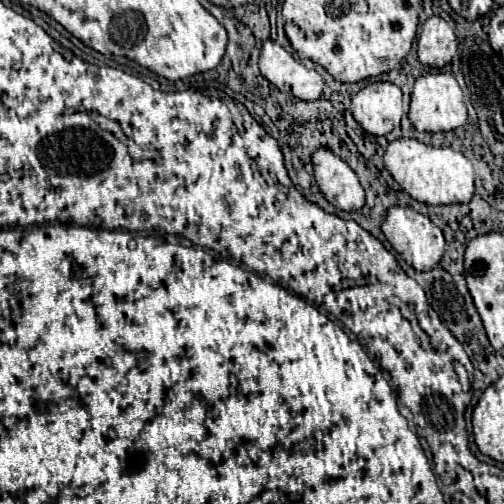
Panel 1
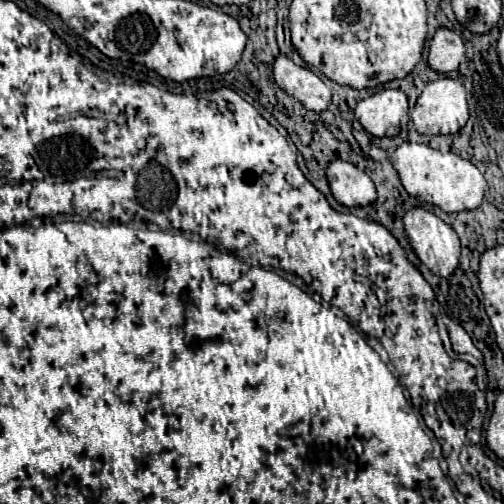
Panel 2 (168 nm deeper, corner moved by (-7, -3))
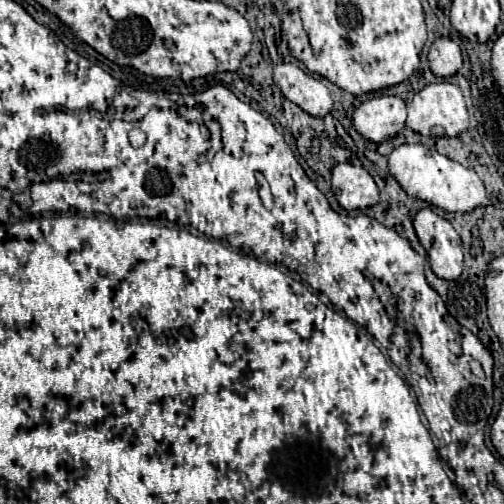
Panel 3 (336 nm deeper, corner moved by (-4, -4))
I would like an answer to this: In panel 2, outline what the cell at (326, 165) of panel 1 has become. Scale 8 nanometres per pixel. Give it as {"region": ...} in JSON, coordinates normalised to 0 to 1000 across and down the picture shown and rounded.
{"region":[[[663,317],[651,329],[647,349],[663,393],[690,413],[734,409],[746,397],[746,373],[738,353],[694,321]]]}

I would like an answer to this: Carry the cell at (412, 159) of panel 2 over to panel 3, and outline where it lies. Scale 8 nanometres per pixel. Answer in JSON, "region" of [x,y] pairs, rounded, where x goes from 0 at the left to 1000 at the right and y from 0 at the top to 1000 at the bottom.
{"region":[[[792,288],[772,308],[772,339],[792,359],[792,367],[808,379],[808,387],[819,387],[835,399],[847,399],[879,419],[891,423],[927,423],[938,419],[950,407],[966,407],[966,387],[958,359],[946,351],[946,343],[931,331],[919,331],[915,323],[895,319],[891,312],[867,304],[863,296],[851,296],[843,288]]]}

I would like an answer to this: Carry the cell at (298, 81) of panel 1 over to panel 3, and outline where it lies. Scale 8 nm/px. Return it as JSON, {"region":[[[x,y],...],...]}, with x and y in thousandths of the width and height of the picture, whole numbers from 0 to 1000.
{"region":[[[577,125],[546,129],[542,161],[573,200],[593,208],[621,232],[645,232],[661,212],[649,173],[589,129]]]}

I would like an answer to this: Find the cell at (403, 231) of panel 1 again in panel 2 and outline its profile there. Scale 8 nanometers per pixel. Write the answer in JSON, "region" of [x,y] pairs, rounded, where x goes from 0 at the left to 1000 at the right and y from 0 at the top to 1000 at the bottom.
{"region":[[[817,413],[802,429],[806,468],[829,512],[877,552],[889,552],[913,520],[909,464],[861,421]]]}

